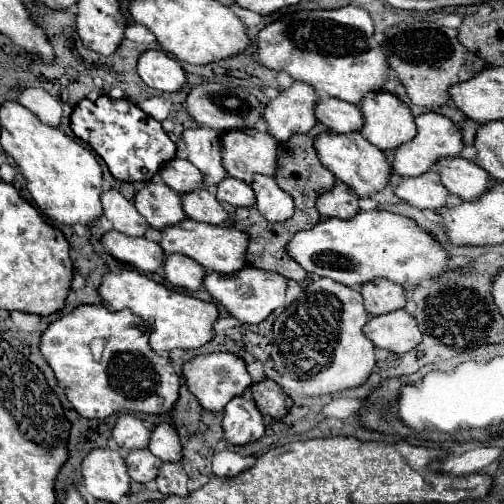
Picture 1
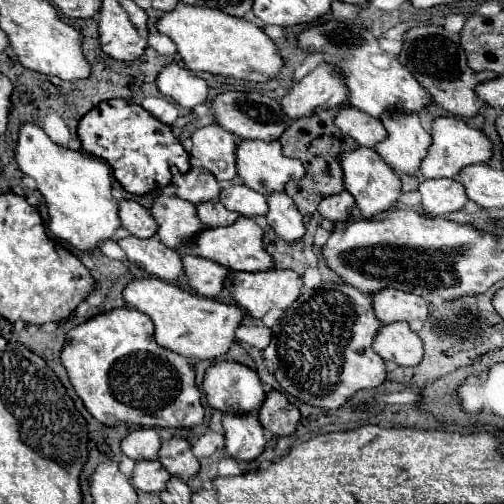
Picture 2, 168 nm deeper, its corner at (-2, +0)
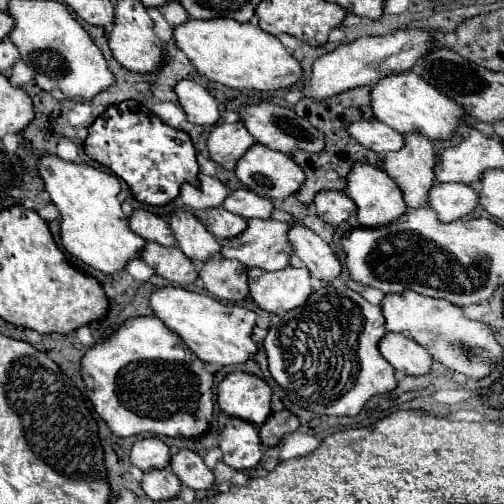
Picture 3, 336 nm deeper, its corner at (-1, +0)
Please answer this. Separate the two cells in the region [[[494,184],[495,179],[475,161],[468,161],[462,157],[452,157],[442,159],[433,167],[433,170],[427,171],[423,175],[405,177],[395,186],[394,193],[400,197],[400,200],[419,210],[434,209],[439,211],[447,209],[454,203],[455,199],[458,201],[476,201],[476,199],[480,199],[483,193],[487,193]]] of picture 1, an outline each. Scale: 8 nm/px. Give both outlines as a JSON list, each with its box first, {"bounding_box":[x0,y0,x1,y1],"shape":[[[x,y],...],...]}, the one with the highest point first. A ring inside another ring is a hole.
[{"bounding_box":[433,157,495,201],"shape":[[[462,157],[442,159],[433,170],[440,174],[440,180],[458,201],[476,201],[495,184],[488,171]]]},{"bounding_box":[394,170,455,210],"shape":[[[435,170],[418,177],[405,177],[395,186],[394,193],[419,210],[445,210],[455,201]]]}]

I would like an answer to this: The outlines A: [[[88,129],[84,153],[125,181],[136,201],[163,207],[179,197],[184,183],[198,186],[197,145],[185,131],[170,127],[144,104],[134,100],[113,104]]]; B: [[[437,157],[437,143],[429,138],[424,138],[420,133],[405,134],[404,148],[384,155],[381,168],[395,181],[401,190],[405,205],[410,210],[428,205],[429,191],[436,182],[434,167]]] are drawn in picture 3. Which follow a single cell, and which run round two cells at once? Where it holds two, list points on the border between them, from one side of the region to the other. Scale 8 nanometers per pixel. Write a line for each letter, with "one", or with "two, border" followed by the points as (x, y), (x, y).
A: one
B: one

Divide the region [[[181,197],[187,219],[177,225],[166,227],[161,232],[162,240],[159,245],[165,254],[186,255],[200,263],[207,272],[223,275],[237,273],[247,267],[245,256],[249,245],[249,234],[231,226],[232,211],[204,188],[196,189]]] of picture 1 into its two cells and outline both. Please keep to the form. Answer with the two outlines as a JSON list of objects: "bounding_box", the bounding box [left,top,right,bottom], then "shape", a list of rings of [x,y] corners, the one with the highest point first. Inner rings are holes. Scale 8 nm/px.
[{"bounding_box":[181,189,232,225],"shape":[[[196,189],[181,197],[182,208],[184,208],[187,218],[212,225],[223,225],[231,222],[232,211],[206,189]]]},{"bounding_box":[159,218,249,275],"shape":[[[187,218],[177,225],[166,227],[161,232],[161,236],[162,240],[159,245],[165,251],[165,254],[186,255],[200,263],[204,269],[207,269],[207,272],[228,275],[247,267],[245,256],[249,245],[249,234],[235,229],[230,223],[212,225]]]}]

